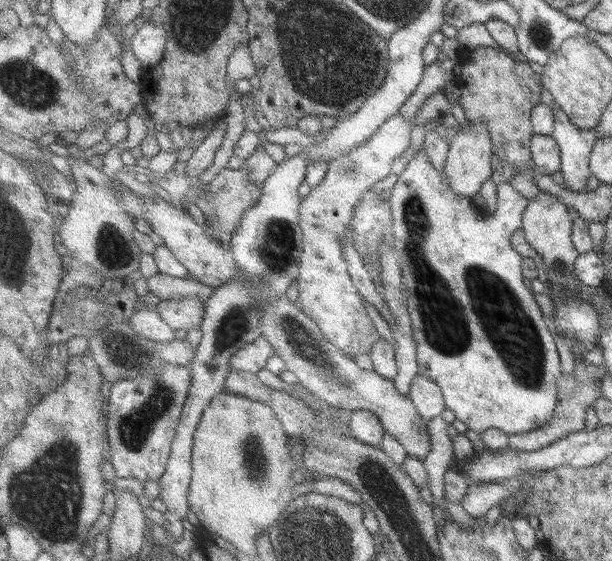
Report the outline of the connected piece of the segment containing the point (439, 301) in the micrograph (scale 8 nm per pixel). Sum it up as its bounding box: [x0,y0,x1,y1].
[389,149,562,435]

